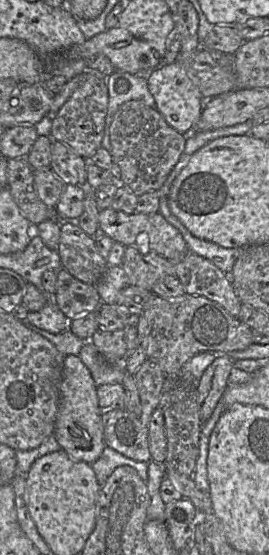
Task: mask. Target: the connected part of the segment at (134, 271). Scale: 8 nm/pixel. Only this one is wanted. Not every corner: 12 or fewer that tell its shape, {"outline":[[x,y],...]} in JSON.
{"outline":[[125,247],[128,286],[151,290],[175,264],[155,252]]}

